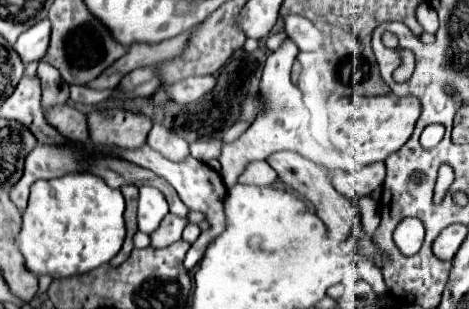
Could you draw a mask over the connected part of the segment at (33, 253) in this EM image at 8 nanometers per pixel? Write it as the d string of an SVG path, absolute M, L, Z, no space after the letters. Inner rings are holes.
M68 173L60 179L40 179L32 185L16 243L24 257L24 267L32 275L66 279L110 263L122 249L124 233L122 191L108 187L94 173Z

